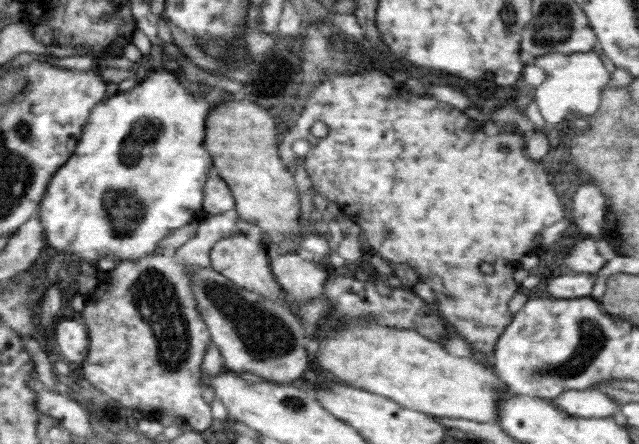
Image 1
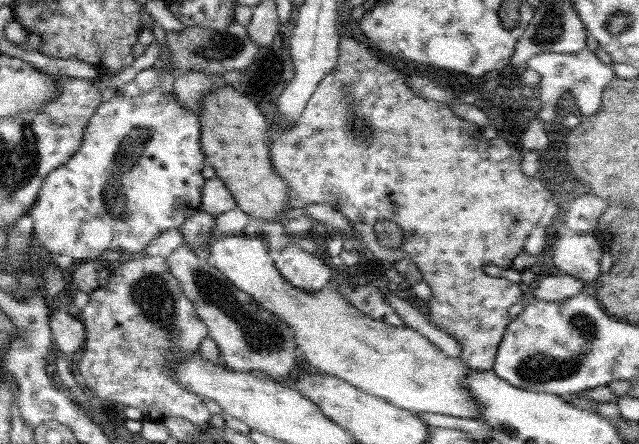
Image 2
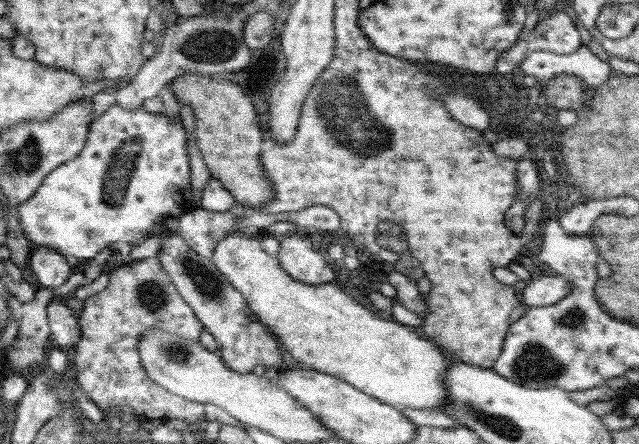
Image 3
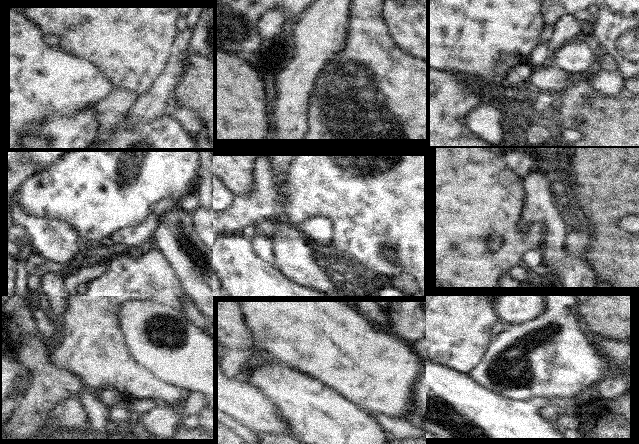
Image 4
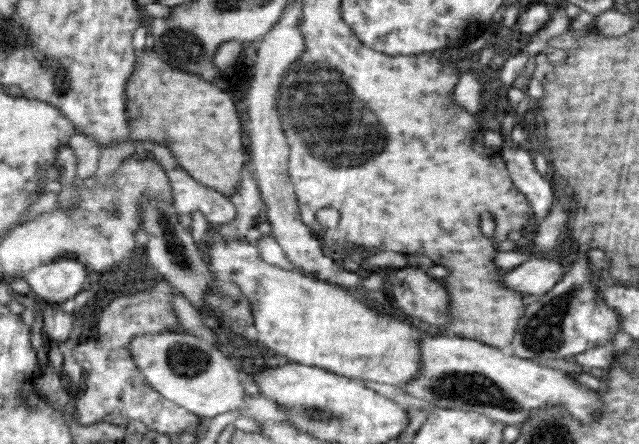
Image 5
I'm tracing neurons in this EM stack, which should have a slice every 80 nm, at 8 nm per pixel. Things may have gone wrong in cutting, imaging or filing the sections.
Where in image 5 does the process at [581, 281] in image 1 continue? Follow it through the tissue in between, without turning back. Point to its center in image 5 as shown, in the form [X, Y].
[537, 276]

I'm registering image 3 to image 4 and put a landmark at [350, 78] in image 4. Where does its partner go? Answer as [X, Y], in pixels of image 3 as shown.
[335, 86]

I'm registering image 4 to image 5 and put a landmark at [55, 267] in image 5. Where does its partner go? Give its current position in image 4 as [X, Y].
[59, 221]

